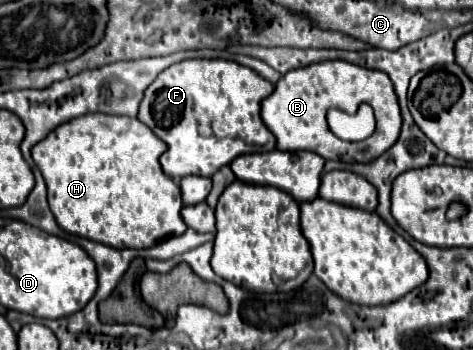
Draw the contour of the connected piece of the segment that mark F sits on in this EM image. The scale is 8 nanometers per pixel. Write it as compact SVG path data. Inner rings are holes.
M189 59L189 61L175 63L159 73L159 77L149 85L141 101L137 119L149 125L149 129L153 129L153 133L167 143L169 149L161 155L159 161L163 171L171 179L185 177L185 175L211 177L221 167L229 165L233 157L239 157L241 153L255 153L255 151L241 151L241 149L275 149L277 141L259 115L261 101L271 93L273 93L273 85L249 67L225 59Z

